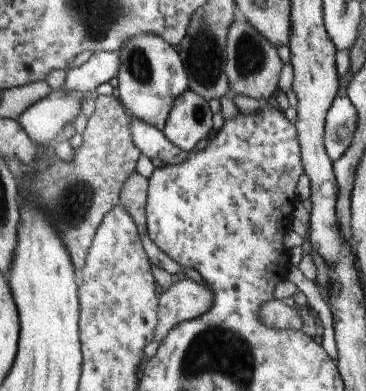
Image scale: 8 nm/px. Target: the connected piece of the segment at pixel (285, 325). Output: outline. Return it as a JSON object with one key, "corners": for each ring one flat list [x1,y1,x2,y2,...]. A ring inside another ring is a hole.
{"corners":[[268,300,260,308,260,320,274,330,301,330,302,316,296,307,284,304,282,300]]}

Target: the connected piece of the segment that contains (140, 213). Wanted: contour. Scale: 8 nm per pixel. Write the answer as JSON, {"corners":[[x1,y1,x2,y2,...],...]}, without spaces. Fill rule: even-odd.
{"corners":[[134,170,120,188,119,204,122,204,126,208,126,212,132,216,132,220,134,220,134,224,138,228,138,236,142,238,142,244,146,242,144,232,148,232,146,230,145,213,147,198,148,179]]}

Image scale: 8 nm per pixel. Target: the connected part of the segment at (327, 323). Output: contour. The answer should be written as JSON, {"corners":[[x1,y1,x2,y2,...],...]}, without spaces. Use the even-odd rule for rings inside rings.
{"corners":[[289,265,288,280,299,289,302,300,306,302,311,311,316,315,318,324,324,327,322,346,337,359,337,348,334,334,332,312,327,302,325,291,316,284,316,281,308,280,298,267]]}

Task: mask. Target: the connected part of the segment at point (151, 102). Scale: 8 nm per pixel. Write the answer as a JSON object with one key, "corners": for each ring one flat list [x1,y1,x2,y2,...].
{"corners":[[138,34,117,50,117,55,120,62,117,74,119,101,131,116,163,132,175,102,189,90,188,76,178,52,162,36]]}

